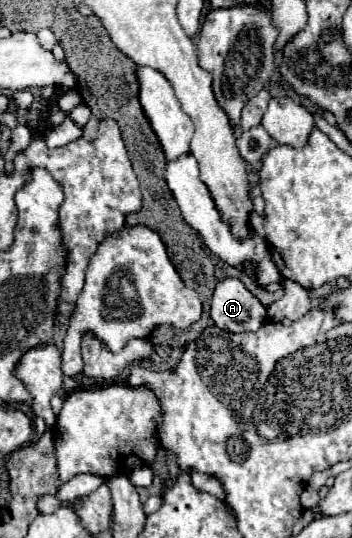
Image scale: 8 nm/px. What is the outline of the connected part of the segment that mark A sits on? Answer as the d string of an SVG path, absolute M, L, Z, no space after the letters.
M224 279L216 285L212 297L212 321L230 333L258 331L266 321L262 303L238 279Z

